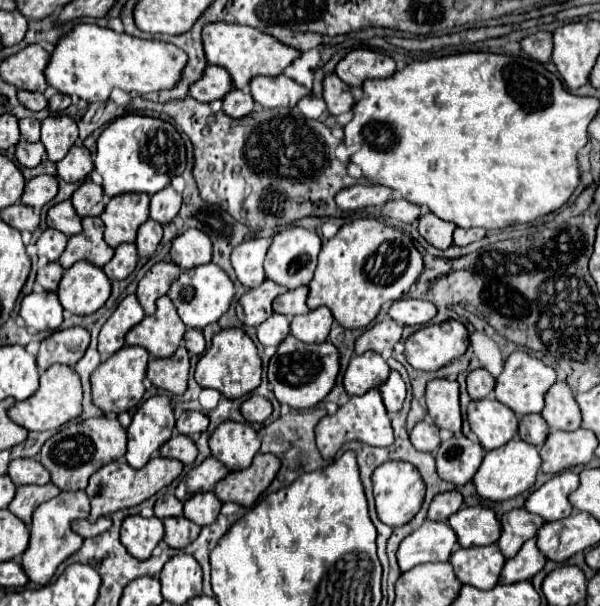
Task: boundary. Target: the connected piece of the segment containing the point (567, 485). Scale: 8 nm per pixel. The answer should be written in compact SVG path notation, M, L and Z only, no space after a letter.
M561 471L529 495L529 499L525 501L525 509L541 515L545 521L561 521L573 511L569 495L577 487L579 475L573 471Z

